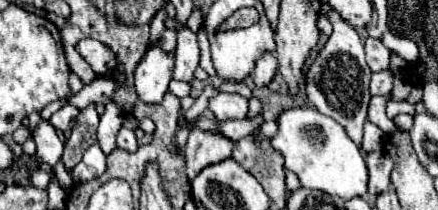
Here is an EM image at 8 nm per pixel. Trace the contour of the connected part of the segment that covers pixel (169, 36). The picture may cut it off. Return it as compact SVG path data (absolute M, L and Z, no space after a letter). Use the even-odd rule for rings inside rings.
M165 28L165 32L163 32L161 40L163 40L161 50L163 50L163 52L171 52L171 50L175 50L175 44L177 44L177 32L175 32L175 30Z

